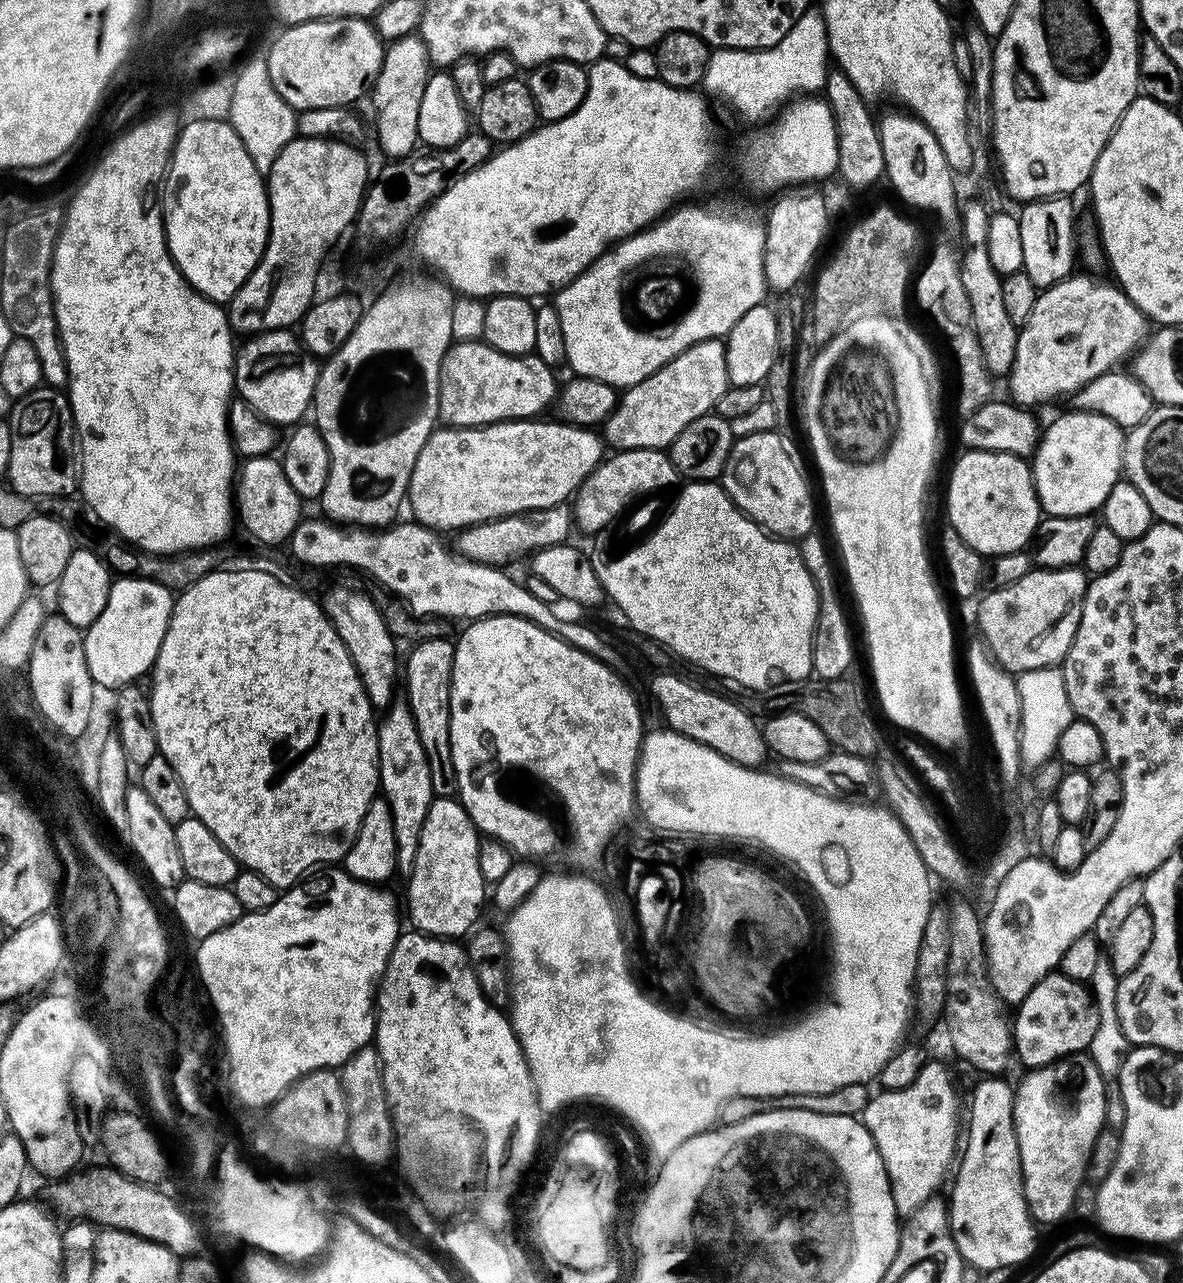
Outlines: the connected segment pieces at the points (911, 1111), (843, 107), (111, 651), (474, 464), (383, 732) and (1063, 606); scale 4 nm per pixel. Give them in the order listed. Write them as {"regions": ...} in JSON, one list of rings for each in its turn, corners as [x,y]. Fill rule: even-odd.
{"regions":[[[[932,1059],[925,1063],[922,1074],[918,1074],[910,1086],[877,1093],[869,1099],[862,1122],[880,1151],[888,1181],[892,1184],[897,1213],[907,1218],[939,1193],[936,1191],[948,1167],[951,1164],[953,1167],[958,1152],[956,1123],[960,1120],[960,1100],[947,1066]]],[[[829,71],[824,87],[824,98],[831,106],[835,120],[836,144],[839,146],[839,162],[837,169],[846,183],[854,188],[866,188],[884,174],[884,155],[881,150],[879,129],[875,119],[871,118],[869,105],[857,92],[844,72]]],[[[119,577],[113,581],[102,614],[83,635],[88,673],[97,687],[114,690],[152,670],[174,604],[173,593],[153,580]]],[[[529,418],[526,420],[506,420],[503,424],[485,424],[482,428],[454,428],[451,426],[441,427],[441,432],[433,431],[428,437],[426,446],[418,454],[414,462],[414,470],[410,474],[408,494],[406,497],[407,507],[412,507],[412,512],[417,521],[426,528],[441,530],[440,528],[456,528],[463,530],[473,524],[485,524],[487,520],[497,520],[503,516],[519,516],[521,512],[533,512],[539,508],[553,508],[556,504],[563,504],[569,498],[575,497],[584,479],[605,459],[606,444],[599,435],[596,436],[591,427],[577,426],[567,422],[560,424],[543,424],[543,419]]],[[[404,702],[388,705],[379,717],[376,729],[378,758],[380,759],[379,791],[390,806],[394,822],[394,842],[396,843],[396,863],[399,871],[411,873],[412,863],[418,854],[418,838],[422,838],[422,822],[426,822],[426,810],[430,810],[434,799],[430,762],[426,750],[422,750],[422,738],[418,738],[412,710]]],[[[1079,567],[1042,568],[1027,572],[1005,588],[993,587],[980,604],[976,620],[988,651],[1013,674],[1059,665],[1074,642],[1082,618],[1089,577]]]]}

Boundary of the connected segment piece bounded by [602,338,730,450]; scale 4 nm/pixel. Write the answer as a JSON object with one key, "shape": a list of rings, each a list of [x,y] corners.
{"shape":[[[720,338],[699,340],[642,382],[623,389],[616,409],[602,425],[603,439],[616,450],[667,449],[690,422],[709,415],[730,387],[724,345],[725,341]]]}

